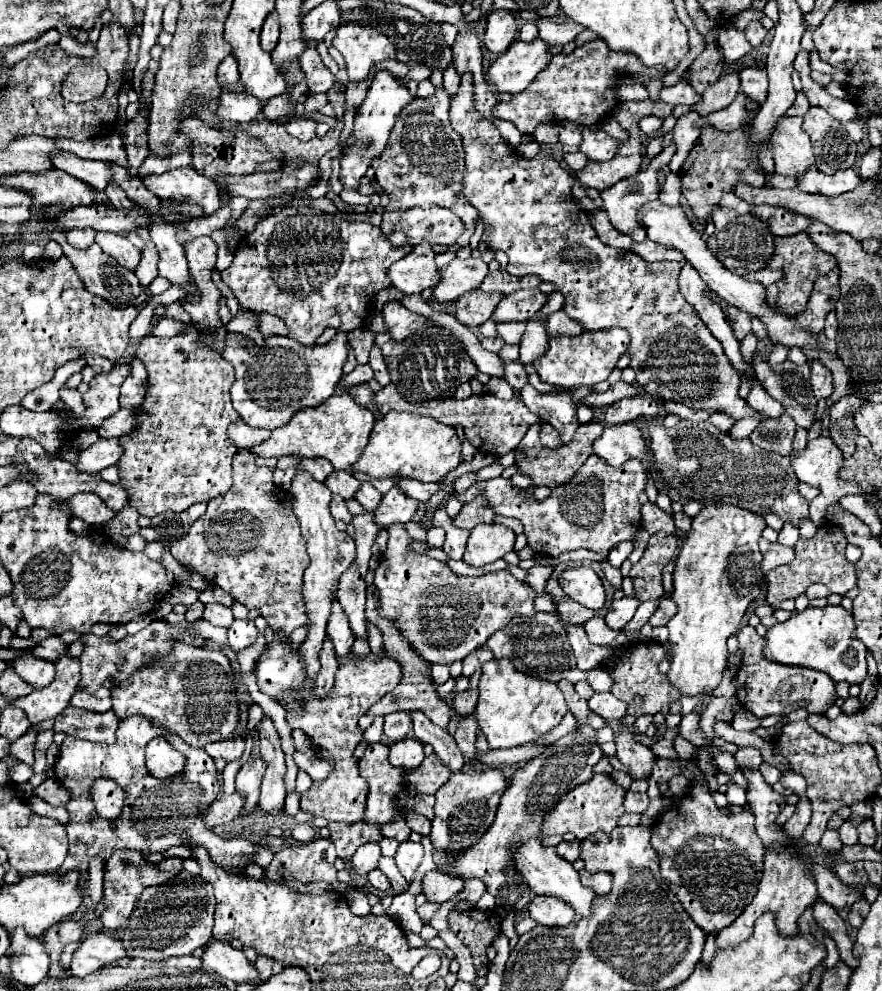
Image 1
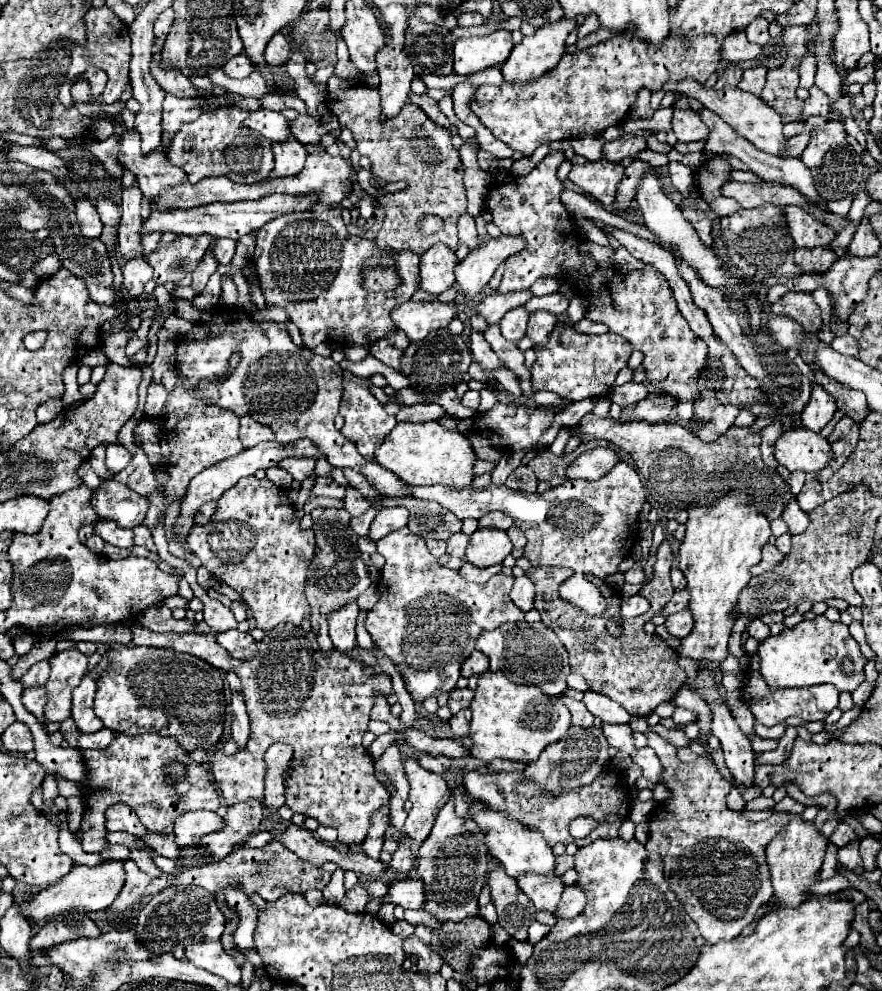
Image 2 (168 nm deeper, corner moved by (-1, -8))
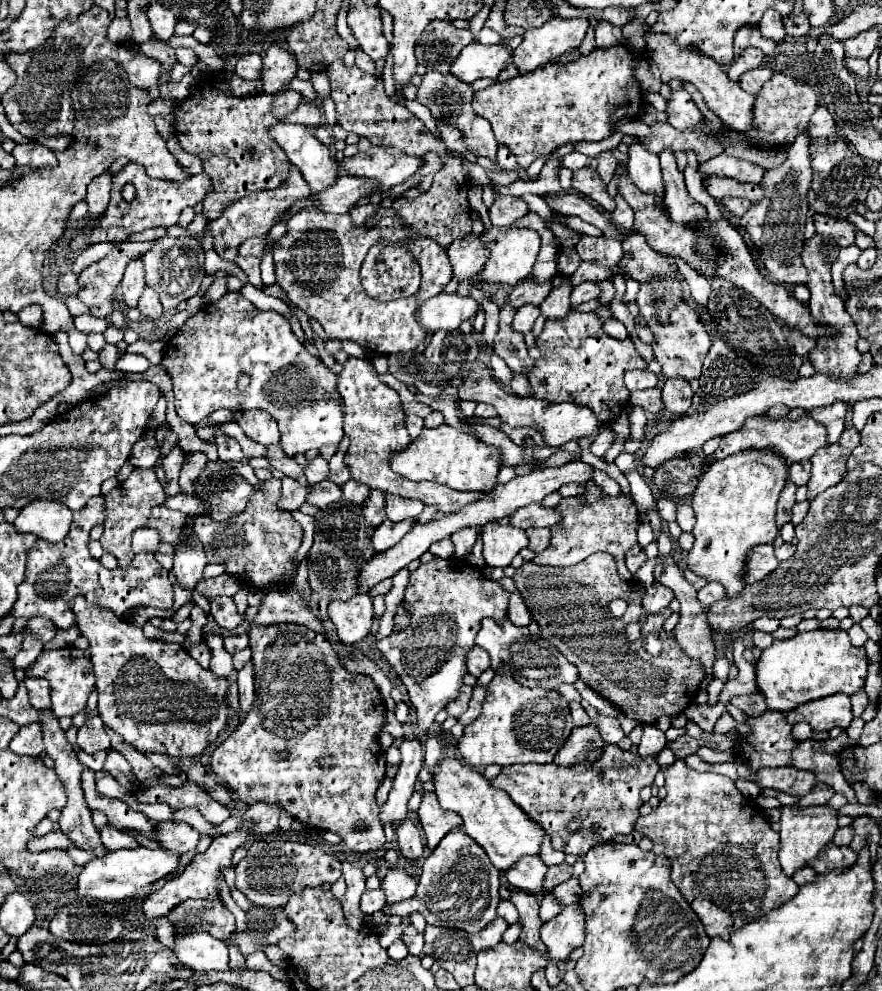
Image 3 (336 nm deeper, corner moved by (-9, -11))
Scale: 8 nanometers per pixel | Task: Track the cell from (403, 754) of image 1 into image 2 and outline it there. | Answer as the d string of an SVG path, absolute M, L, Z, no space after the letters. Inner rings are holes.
M408 758L404 762L404 772L410 782L408 800L414 804L408 812L404 832L414 840L424 842L432 830L438 810L442 808L442 804L446 804L450 792L446 780L440 774L424 770L416 758Z

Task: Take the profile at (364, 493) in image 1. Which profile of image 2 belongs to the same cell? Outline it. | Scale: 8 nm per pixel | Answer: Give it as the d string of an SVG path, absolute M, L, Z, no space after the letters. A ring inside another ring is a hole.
M348 488L346 492L348 496L344 498L344 508L350 512L350 516L360 516L362 512L366 512L372 504L366 502L366 498L362 494L356 492L356 488Z

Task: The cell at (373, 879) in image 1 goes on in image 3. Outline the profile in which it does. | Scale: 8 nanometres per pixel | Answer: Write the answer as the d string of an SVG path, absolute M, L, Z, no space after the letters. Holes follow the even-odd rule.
M376 889L376 891L366 891L360 899L360 911L364 915L372 915L376 911L382 909L382 905L386 903L386 897L384 897L384 891L382 889Z

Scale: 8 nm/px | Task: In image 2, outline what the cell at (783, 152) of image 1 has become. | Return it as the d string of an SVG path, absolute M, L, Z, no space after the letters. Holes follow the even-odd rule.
M682 80L680 84L666 84L666 90L672 90L676 94L688 94L688 96L696 98L706 108L710 108L712 112L716 112L726 124L730 124L742 138L746 138L758 150L774 154L774 156L784 156L788 138L782 134L782 128L784 128L782 118L760 96L742 92L740 88L722 88L718 92L716 90L706 90L702 84L694 84L694 80Z

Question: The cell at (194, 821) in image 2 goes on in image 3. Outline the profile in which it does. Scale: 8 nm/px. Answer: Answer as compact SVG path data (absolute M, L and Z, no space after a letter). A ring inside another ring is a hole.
M162 821L156 823L156 841L164 849L172 849L178 853L188 853L198 845L198 831L182 821Z

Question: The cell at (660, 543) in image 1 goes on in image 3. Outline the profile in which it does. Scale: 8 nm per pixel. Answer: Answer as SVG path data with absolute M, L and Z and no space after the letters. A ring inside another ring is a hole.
M594 553L574 567L540 567L532 561L524 561L512 579L532 619L540 625L540 637L550 641L572 665L576 665L580 679L598 695L614 703L626 717L652 725L662 715L680 715L694 701L704 679L702 663L690 659L678 647L676 637L662 629L664 621L672 614L671 609L644 615L644 585L634 579L620 579L616 561L610 553ZM616 597L628 603L620 619L614 619L608 609L608 603ZM642 617L645 620L642 635L653 633L660 637L661 643L628 641L622 635L626 623L638 623Z

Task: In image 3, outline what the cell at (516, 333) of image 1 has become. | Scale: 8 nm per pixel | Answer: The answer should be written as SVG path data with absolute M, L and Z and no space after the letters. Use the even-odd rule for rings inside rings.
M528 303L528 305L524 305L524 307L520 307L516 311L514 321L512 321L512 327L516 331L520 331L520 333L528 333L528 331L532 331L532 325L534 325L534 321L536 321L538 315L540 315L540 309L536 305L530 305Z

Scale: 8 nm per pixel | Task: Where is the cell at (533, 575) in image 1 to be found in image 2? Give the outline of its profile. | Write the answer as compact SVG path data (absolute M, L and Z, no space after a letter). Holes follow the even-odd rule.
M524 574L520 578L514 580L514 586L512 586L512 592L510 592L510 598L514 600L514 604L518 604L518 608L522 608L524 612L532 610L534 608L534 582Z

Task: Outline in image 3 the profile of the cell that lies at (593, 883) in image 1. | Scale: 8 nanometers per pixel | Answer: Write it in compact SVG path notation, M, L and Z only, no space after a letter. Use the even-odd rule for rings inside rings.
M578 903L566 905L558 917L544 923L540 937L548 947L552 963L566 963L570 959L570 953L584 943L582 907Z

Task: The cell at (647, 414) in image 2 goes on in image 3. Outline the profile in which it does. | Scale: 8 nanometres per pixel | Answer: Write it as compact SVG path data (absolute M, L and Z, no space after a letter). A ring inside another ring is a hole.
M670 377L670 379L666 379L664 389L662 389L664 409L674 415L684 415L690 409L692 395L694 395L694 391L684 377Z

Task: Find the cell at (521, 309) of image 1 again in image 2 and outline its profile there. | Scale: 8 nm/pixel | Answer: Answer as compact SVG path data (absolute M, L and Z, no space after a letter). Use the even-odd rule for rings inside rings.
M548 294L548 296L540 296L540 298L532 298L524 304L526 312L532 314L536 310L544 310L544 312L550 312L550 314L556 314L556 316L562 316L564 310L568 308L568 300L562 298L560 294Z

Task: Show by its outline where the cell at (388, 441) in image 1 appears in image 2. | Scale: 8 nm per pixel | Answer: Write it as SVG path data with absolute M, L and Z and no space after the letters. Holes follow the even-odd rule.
M398 422L396 428L390 432L390 436L386 436L384 442L376 448L374 460L386 470L398 474L408 484L414 486L442 484L448 488L462 490L470 488L470 482L474 478L472 468L476 454L464 434L456 430L446 430L438 422L422 422L422 424Z

